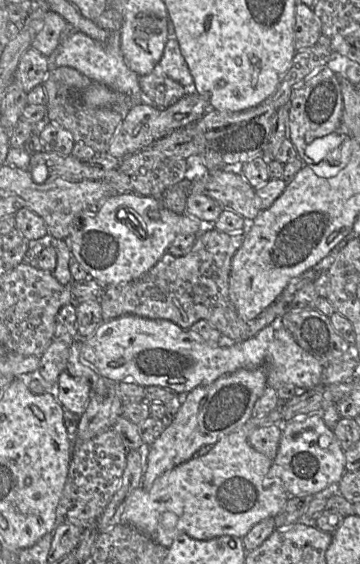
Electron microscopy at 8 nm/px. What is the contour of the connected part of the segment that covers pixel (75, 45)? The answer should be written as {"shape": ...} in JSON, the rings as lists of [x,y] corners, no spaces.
{"shape":[[[76,31],[71,37],[60,43],[55,51],[46,57],[48,69],[67,66],[76,69],[87,76],[92,82],[104,84],[110,89],[128,97],[133,104],[144,102],[142,91],[139,86],[139,76],[131,71],[121,53],[120,31],[108,31],[109,37],[106,42],[98,42],[81,31]]]}

